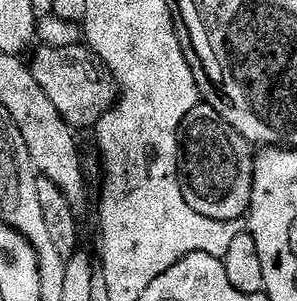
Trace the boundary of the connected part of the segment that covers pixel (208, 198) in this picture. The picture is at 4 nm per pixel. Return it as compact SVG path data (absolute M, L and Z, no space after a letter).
M199 102L198 106L192 109L192 113L184 117L180 132L178 180L184 193L184 201L188 201L188 205L192 205L196 213L200 213L200 217L208 217L212 221L242 219L250 210L255 158L252 144L240 137L240 133L236 133L236 129L232 129L232 125L228 125L228 121L220 117L220 113L216 113L216 109L212 109L207 103Z

